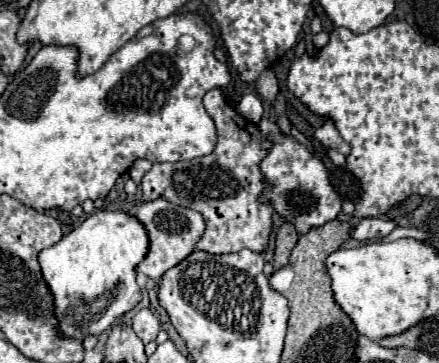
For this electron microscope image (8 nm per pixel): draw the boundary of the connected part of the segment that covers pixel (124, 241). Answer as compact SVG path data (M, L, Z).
M96 211L56 245L38 255L48 289L54 295L54 309L60 335L84 341L88 335L102 335L118 317L140 303L136 265L148 253L148 235L140 221L122 211Z

